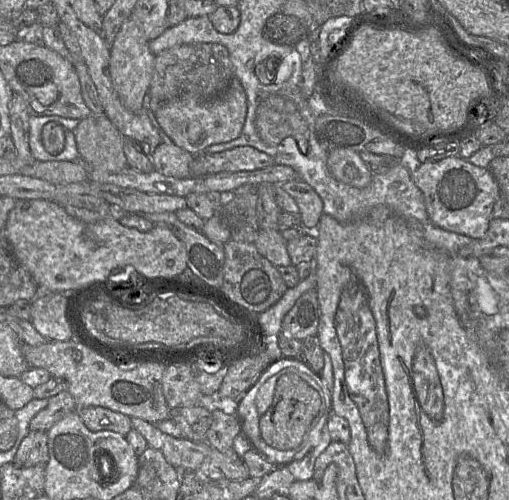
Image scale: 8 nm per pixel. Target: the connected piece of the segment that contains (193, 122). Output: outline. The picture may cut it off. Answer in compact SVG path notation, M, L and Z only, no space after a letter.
M234 76L226 91L219 97L203 99L198 96L178 96L162 104L155 111L155 118L178 147L198 155L210 145L237 139L242 132L246 114L246 92L240 80Z

